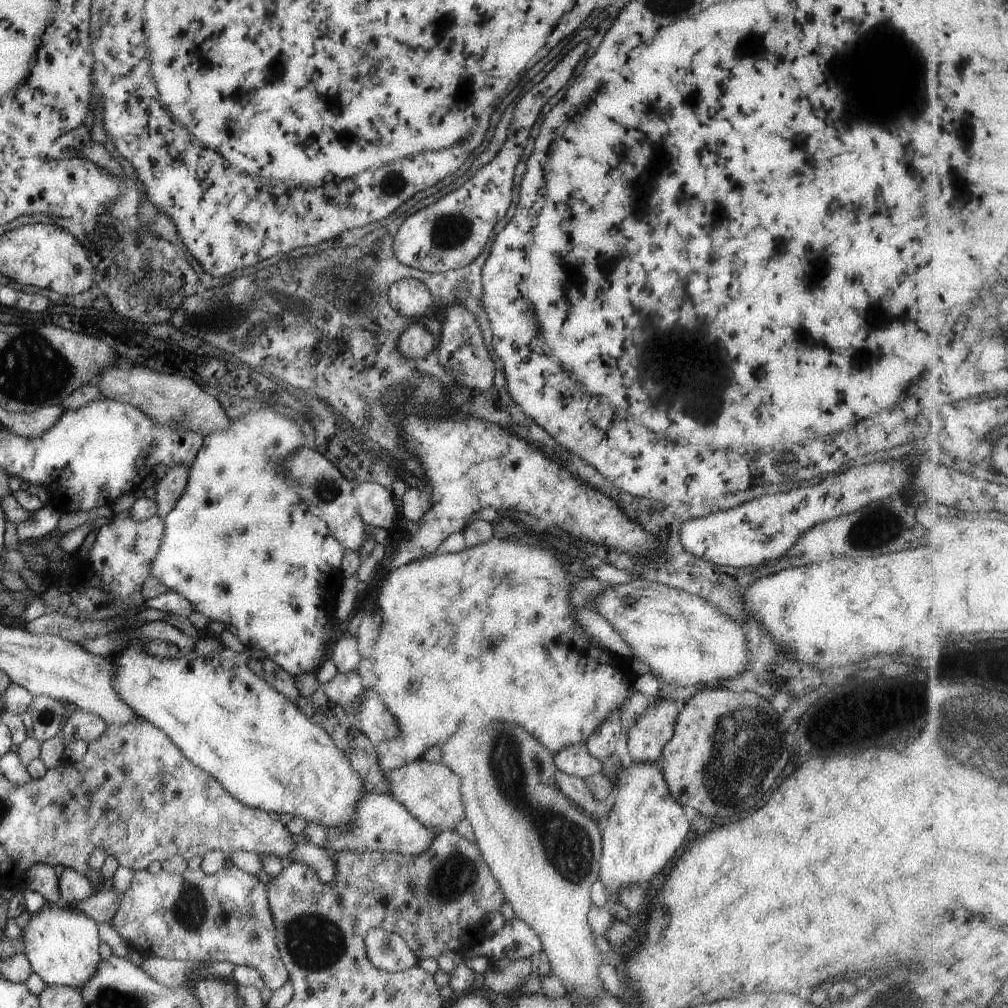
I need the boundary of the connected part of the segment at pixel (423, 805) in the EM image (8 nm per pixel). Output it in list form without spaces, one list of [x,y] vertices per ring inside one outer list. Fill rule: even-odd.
[[[419,758],[387,771],[383,777],[388,780],[390,796],[402,804],[415,820],[419,820],[423,826],[435,829],[436,833],[439,830],[453,831],[455,823],[464,817],[459,777],[441,763]]]

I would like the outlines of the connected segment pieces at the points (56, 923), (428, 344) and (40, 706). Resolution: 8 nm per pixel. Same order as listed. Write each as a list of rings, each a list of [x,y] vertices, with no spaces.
[[[47,902],[34,913],[21,929],[20,950],[27,957],[31,973],[39,975],[46,986],[63,985],[79,989],[94,974],[99,956],[99,937],[96,922],[81,911],[65,905],[52,905]]]
[[[411,322],[395,342],[395,351],[405,358],[423,358],[433,348],[433,336],[419,322]]]
[[[39,695],[31,704],[33,738],[40,743],[47,738],[55,736],[61,726],[61,720],[65,720],[64,702]]]

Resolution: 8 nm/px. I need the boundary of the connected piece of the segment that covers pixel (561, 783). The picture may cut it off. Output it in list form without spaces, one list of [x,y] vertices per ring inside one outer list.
[[[557,770],[554,779],[562,795],[584,813],[596,820],[607,816],[610,800],[596,801],[587,790],[584,779]]]

